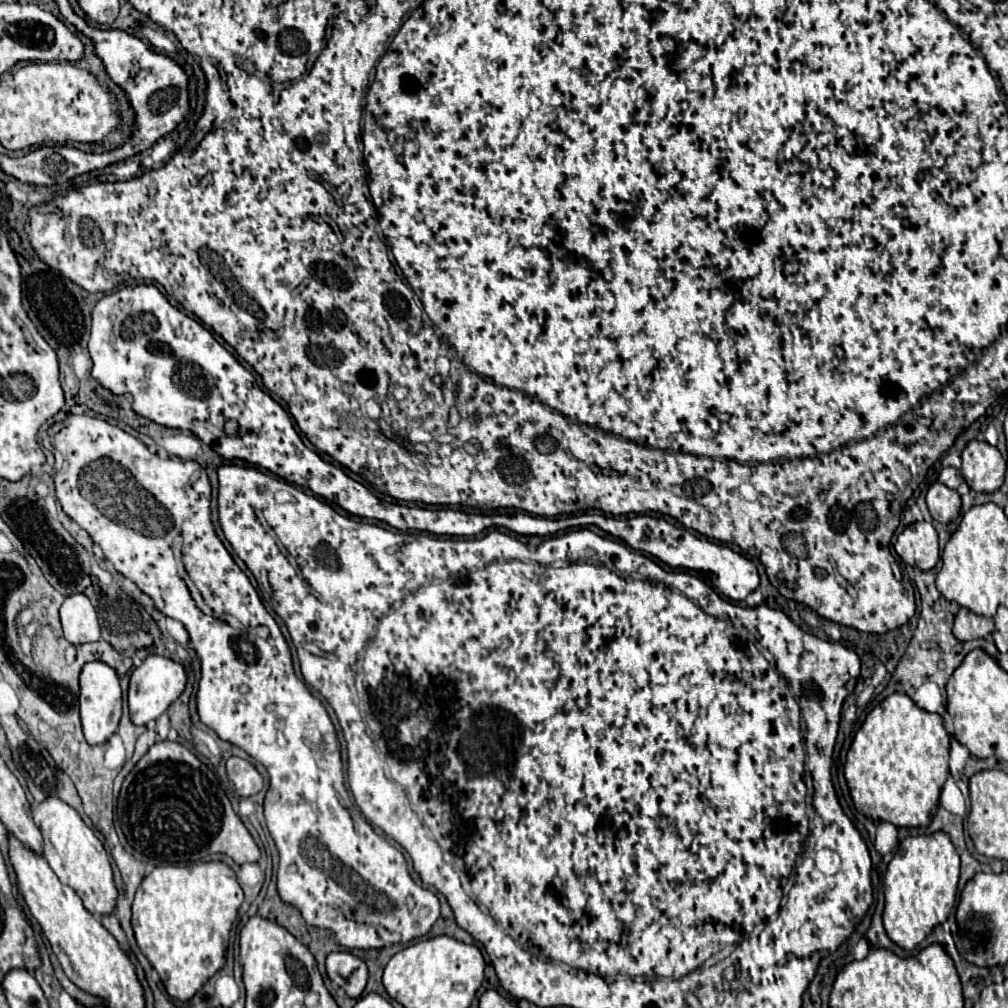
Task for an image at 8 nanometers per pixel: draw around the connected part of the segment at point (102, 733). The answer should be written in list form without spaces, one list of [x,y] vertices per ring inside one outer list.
[[[88,662],[80,674],[80,718],[82,730],[90,746],[104,744],[118,730],[122,716],[122,690],[118,674],[104,662]]]

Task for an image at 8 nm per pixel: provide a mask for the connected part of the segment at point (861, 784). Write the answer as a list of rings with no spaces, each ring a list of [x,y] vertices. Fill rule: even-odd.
[[[890,694],[868,712],[864,724],[856,732],[852,746],[848,750],[844,772],[854,806],[872,820],[876,822],[884,820],[898,828],[928,826],[936,814],[940,790],[950,774],[948,750],[950,750],[950,736],[942,724],[942,716],[920,710],[906,694]]]

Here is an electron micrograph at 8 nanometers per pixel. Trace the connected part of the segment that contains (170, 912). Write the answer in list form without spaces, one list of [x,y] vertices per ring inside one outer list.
[[[224,862],[158,866],[140,884],[132,904],[132,928],[142,954],[160,974],[168,996],[186,1002],[224,964],[226,938],[242,904],[236,874]]]

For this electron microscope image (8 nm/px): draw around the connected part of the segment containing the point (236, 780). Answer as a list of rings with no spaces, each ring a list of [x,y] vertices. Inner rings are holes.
[[[234,756],[228,758],[226,772],[228,772],[230,782],[234,784],[234,790],[242,798],[254,796],[254,794],[258,794],[262,790],[262,776],[258,774],[258,770],[248,760],[234,758]]]

